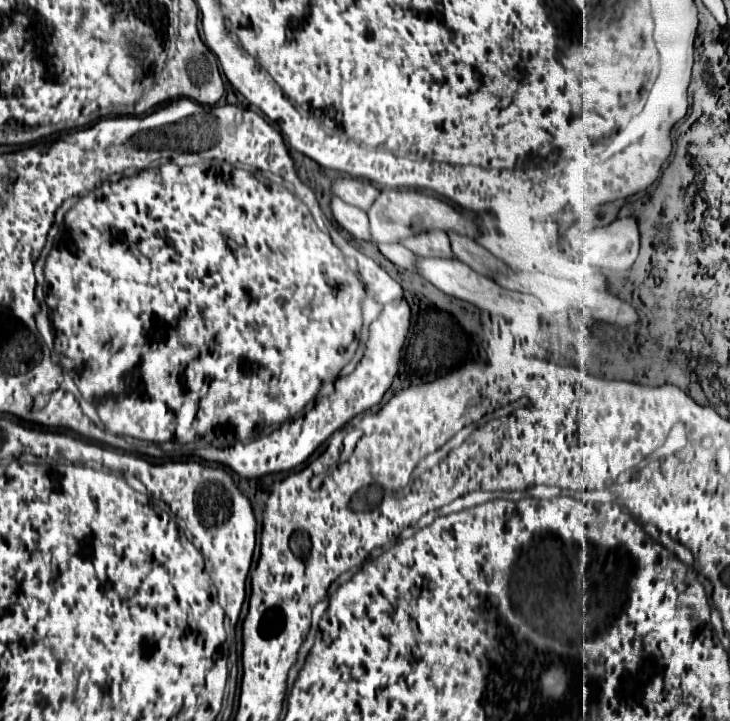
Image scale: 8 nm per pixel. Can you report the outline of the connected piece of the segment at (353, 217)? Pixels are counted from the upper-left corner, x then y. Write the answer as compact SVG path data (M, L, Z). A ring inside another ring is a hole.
M332 197L330 207L332 207L334 219L338 221L338 225L342 229L346 229L356 239L372 241L370 233L368 233L368 217L366 217L366 213L362 209L344 203L340 197Z

